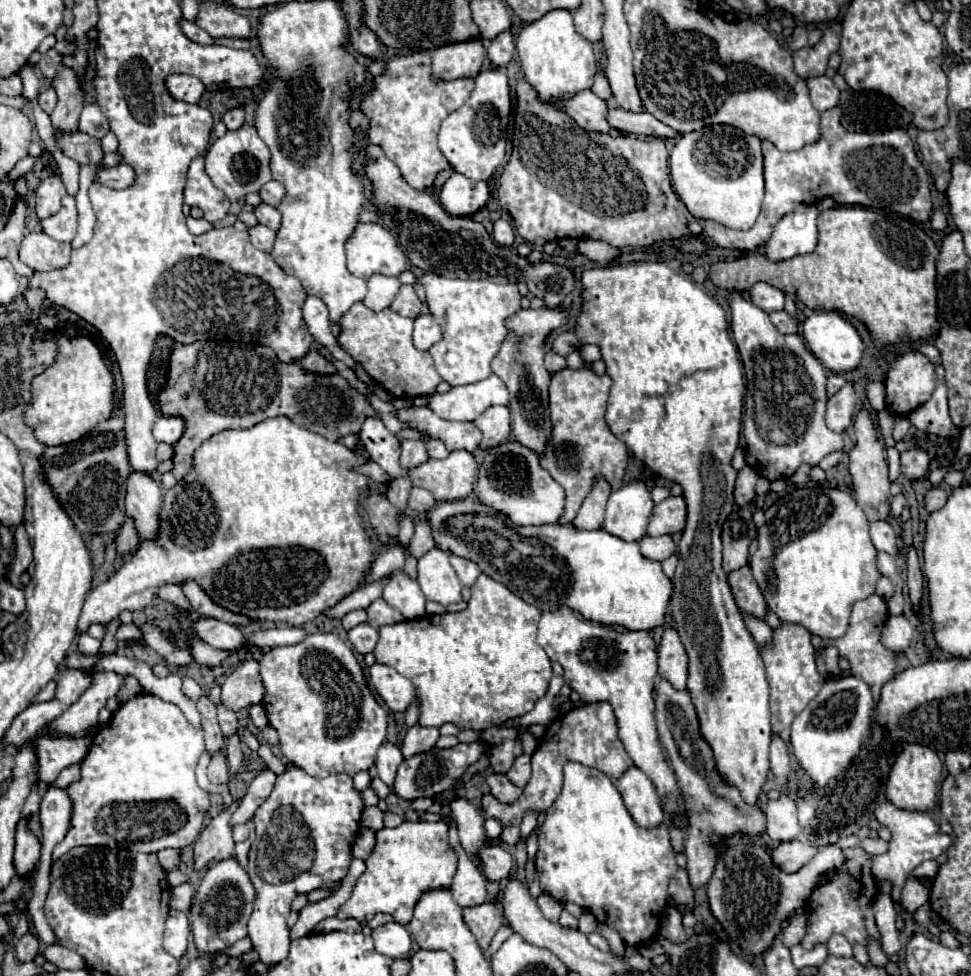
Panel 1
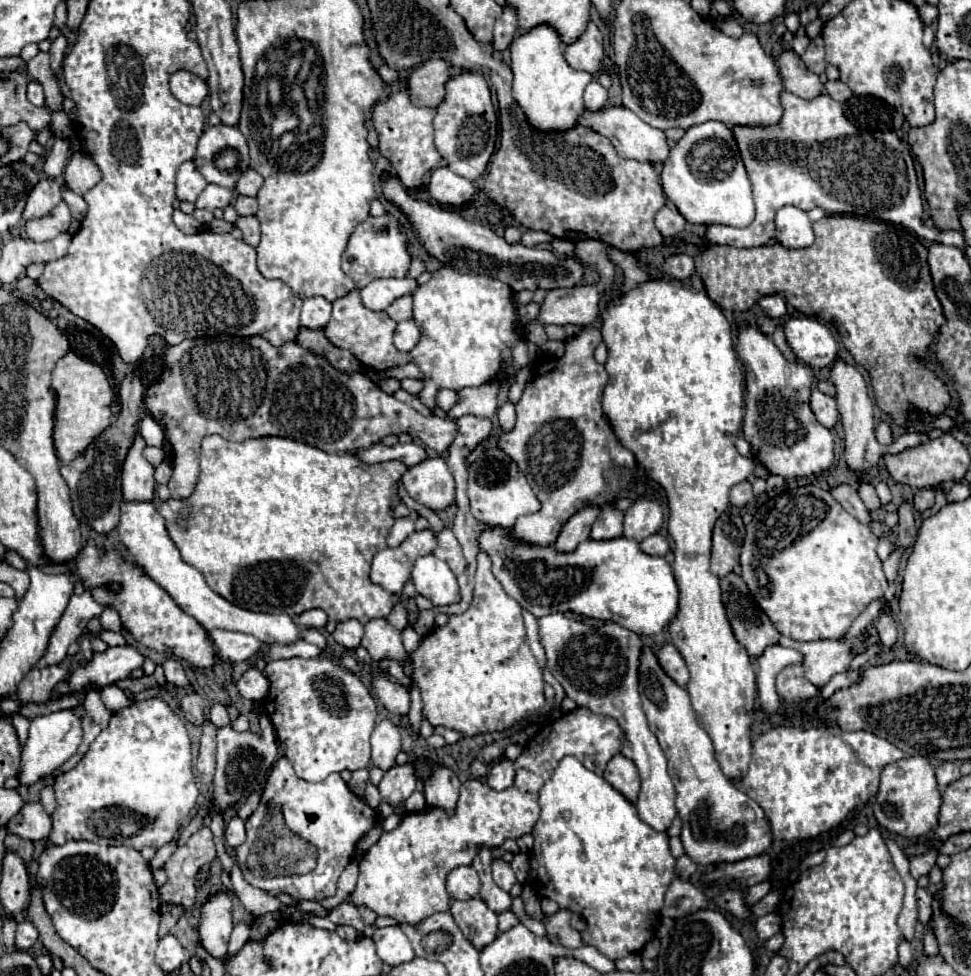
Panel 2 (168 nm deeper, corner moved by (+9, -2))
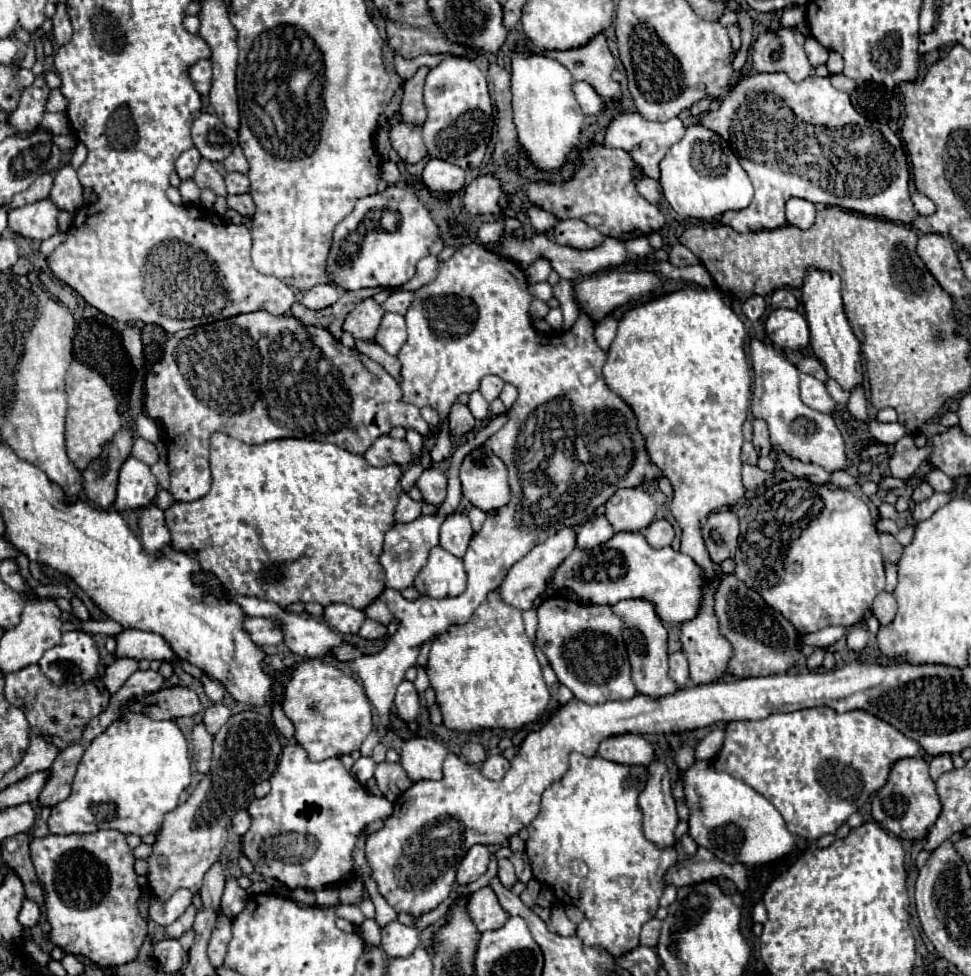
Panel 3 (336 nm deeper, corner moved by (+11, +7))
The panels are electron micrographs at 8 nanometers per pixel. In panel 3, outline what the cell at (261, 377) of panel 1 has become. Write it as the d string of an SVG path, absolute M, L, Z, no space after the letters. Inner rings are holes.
M256 311L256 313L236 315L232 319L210 323L210 331L178 331L176 335L172 335L168 339L166 349L164 349L164 357L148 371L144 387L146 387L146 413L154 421L158 421L164 427L166 435L170 437L170 445L168 445L170 495L176 501L196 501L196 499L200 499L200 497L204 497L208 493L210 481L212 481L210 479L210 467L208 467L208 439L210 439L210 433L214 433L214 431L222 431L222 433L226 433L226 435L230 435L234 439L240 439L240 441L244 441L248 445L258 445L258 443L280 439L280 437L298 437L298 439L312 439L312 441L334 443L334 445L338 445L338 447L342 447L342 449L346 449L350 453L358 453L358 455L362 455L374 443L374 439L378 439L384 433L390 433L390 429L396 427L396 425L400 425L404 429L416 429L422 437L438 433L438 427L430 429L430 425L422 419L420 409L416 405L410 405L410 403L402 401L402 393L400 393L398 383L376 361L370 361L362 353L344 347L326 329L306 327L298 319L294 319L292 315L272 317L270 313Z

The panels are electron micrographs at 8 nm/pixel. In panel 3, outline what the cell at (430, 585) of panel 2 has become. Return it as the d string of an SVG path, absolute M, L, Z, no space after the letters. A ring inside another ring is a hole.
M442 547L430 549L426 565L418 571L414 587L420 595L442 599L456 597L466 589L466 573L462 559L450 555Z

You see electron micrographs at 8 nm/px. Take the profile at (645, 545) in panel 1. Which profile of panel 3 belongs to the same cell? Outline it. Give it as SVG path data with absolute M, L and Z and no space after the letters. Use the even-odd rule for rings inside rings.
M654 521L648 529L644 529L642 531L644 533L644 537L646 537L646 541L648 541L648 545L652 545L654 549L662 549L662 547L668 547L670 543L672 543L672 539L674 539L674 529L672 529L672 525L668 523L668 521Z

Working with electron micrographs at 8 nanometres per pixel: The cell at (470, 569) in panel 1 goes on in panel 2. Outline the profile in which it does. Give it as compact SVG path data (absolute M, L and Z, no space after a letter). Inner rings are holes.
M444 528L438 534L438 546L434 550L434 556L444 560L456 576L460 576L466 568L466 558L462 554L462 546L458 544L458 540L450 528Z

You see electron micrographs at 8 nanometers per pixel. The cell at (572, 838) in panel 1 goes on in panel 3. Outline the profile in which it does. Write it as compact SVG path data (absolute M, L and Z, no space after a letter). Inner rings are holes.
M572 753L566 775L542 793L540 813L528 825L530 837L526 841L526 855L534 879L550 887L556 901L562 905L574 905L584 911L584 921L578 925L578 937L584 945L606 949L614 957L638 947L642 925L658 911L658 901L666 887L664 875L678 861L674 847L662 849L644 837L638 795L644 789L646 779L646 767L642 765L626 767L602 757Z

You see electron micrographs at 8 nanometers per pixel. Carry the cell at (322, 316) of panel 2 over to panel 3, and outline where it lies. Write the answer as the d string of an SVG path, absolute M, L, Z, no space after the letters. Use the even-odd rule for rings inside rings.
M316 285L300 297L300 303L306 309L324 309L324 307L334 305L338 301L338 297L340 297L338 287L334 287L334 285Z

